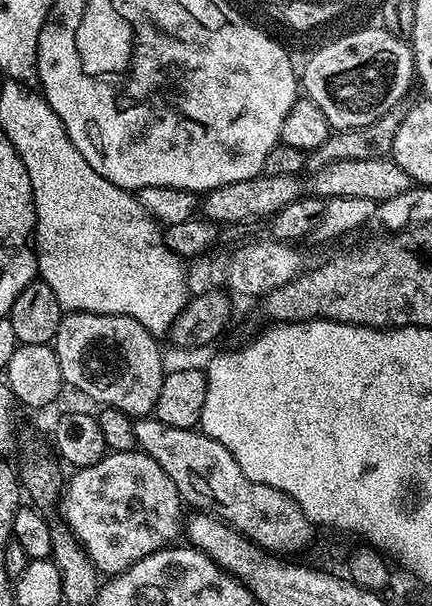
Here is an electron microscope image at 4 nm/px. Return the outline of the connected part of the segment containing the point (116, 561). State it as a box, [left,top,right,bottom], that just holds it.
[58,451,184,576]

